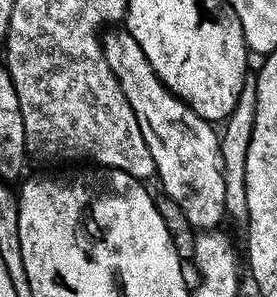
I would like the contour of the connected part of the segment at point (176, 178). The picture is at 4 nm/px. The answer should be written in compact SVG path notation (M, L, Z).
M116 26L105 31L102 36L106 62L110 70L114 70L114 78L118 78L118 86L122 86L122 94L126 94L126 102L130 102L130 110L134 110L134 118L138 118L138 130L142 130L142 138L146 138L146 146L150 146L150 158L154 158L156 167L155 179L160 180L163 195L174 198L178 206L182 206L182 214L190 218L190 226L197 230L216 230L226 220L226 178L220 138L209 121L204 120L184 101L179 100L172 91L154 74L154 66L150 66L150 58L142 54L142 46L134 42L134 38L123 27Z

